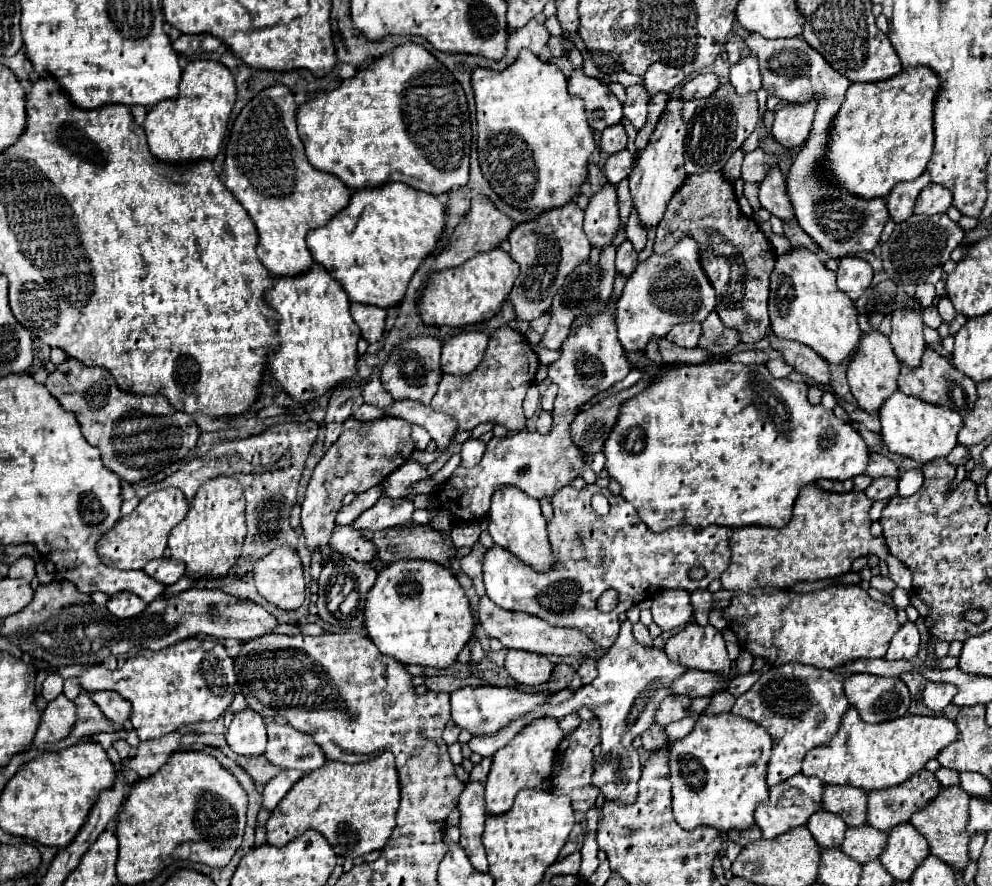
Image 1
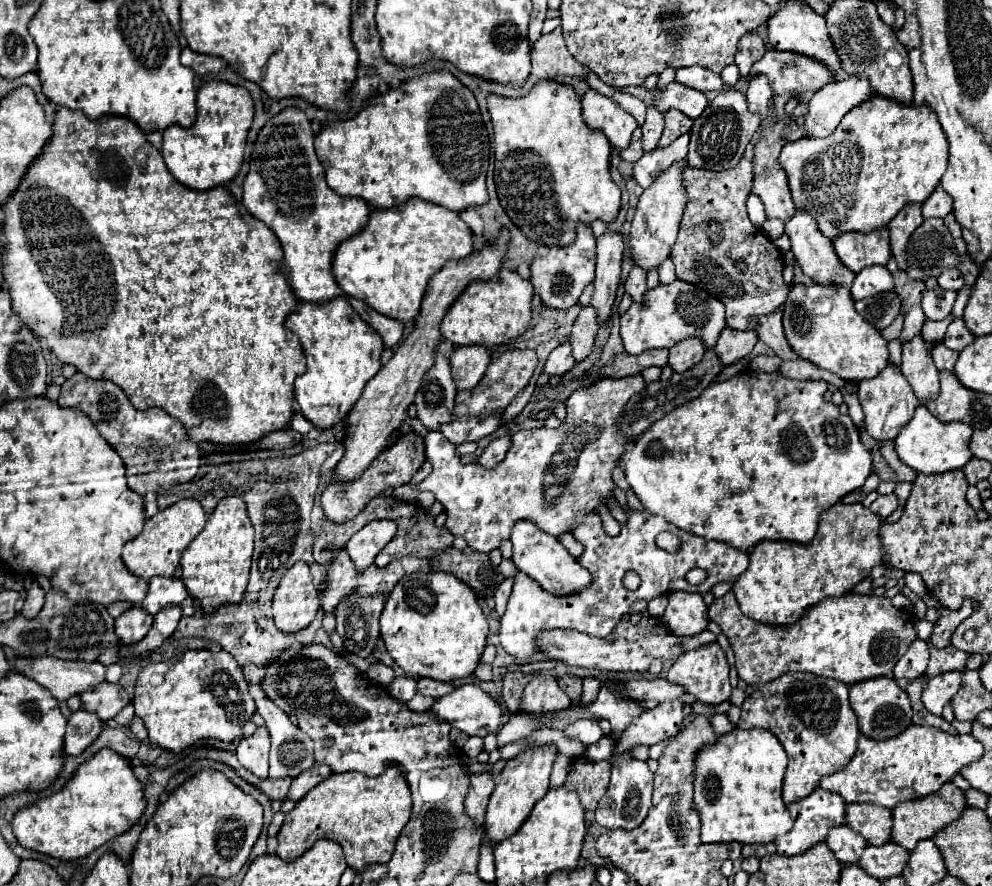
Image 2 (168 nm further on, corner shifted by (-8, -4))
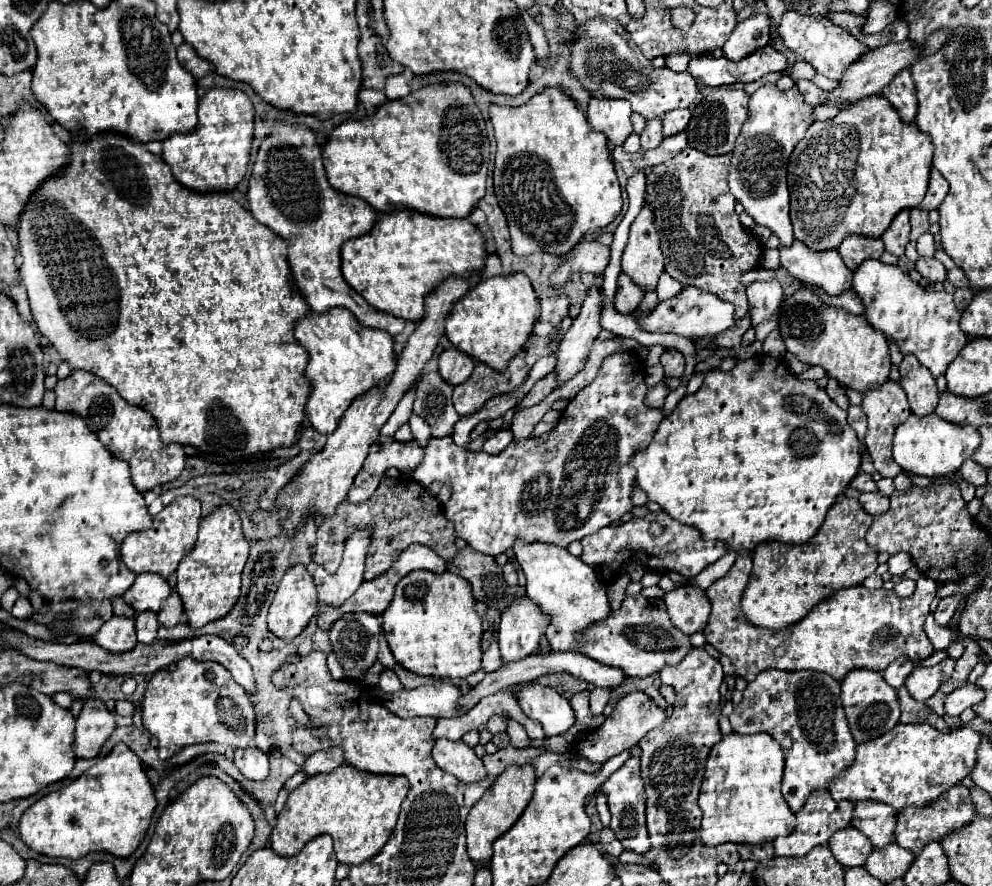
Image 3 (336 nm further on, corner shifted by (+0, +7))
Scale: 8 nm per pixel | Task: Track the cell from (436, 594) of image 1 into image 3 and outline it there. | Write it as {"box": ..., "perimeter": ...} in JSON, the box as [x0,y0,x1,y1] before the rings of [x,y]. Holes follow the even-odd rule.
{"box":[383,570,481,678],"perimeter":[[[415,570],[407,574],[395,590],[395,598],[383,614],[383,632],[389,642],[389,648],[395,656],[395,660],[413,674],[419,676],[431,676],[431,678],[467,678],[469,674],[481,670],[481,616],[475,610],[475,598],[471,594],[469,582],[463,578],[457,578],[451,572],[445,572],[441,576],[427,572],[427,570]]]}

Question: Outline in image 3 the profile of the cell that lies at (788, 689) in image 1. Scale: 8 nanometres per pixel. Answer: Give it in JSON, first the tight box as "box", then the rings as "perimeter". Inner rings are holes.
{"box":[729,670,855,812],"perimeter":[[[765,670],[753,682],[747,684],[741,704],[729,716],[733,732],[737,734],[757,734],[765,732],[779,742],[785,754],[785,774],[783,774],[783,798],[793,812],[799,812],[815,790],[829,790],[831,780],[835,780],[845,768],[853,764],[855,742],[849,734],[845,722],[845,712],[839,698],[839,682],[823,672],[783,672],[783,670]]]}

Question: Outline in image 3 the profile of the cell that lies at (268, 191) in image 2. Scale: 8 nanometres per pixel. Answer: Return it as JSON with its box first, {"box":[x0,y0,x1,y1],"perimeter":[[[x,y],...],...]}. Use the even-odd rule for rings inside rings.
{"box":[247,122,405,334],"perimeter":[[[281,122],[275,126],[275,132],[263,140],[249,180],[247,200],[255,220],[289,244],[289,266],[311,310],[323,314],[331,308],[347,308],[361,326],[389,334],[403,332],[405,320],[373,310],[349,288],[341,274],[341,246],[351,238],[367,234],[375,226],[377,212],[365,200],[341,194],[329,186],[317,136],[307,126]]]}

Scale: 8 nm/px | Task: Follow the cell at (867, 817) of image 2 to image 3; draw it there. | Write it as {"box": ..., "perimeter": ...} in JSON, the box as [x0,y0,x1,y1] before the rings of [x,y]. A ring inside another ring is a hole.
{"box":[853,802,897,848],"perimeter":[[[857,802],[853,810],[853,826],[861,830],[875,848],[895,842],[897,810],[879,802]]]}

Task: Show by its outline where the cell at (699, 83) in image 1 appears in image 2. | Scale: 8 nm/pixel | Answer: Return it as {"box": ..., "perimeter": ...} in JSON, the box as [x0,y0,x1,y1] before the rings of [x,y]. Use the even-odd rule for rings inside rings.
{"box":[655,83,707,119],"perimeter":[[[669,83],[663,91],[657,91],[655,105],[657,105],[657,109],[661,109],[661,113],[675,107],[675,109],[683,111],[687,117],[697,119],[703,113],[703,109],[707,107],[707,97],[705,97],[705,93],[701,93],[697,89]]]}

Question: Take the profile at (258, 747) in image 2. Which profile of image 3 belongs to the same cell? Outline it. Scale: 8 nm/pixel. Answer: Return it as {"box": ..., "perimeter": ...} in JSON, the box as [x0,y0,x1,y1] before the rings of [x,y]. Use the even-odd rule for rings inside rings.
{"box":[235,748,269,782],"perimeter":[[[259,748],[235,750],[235,766],[245,778],[255,782],[261,782],[269,776],[269,756],[263,754]]]}

